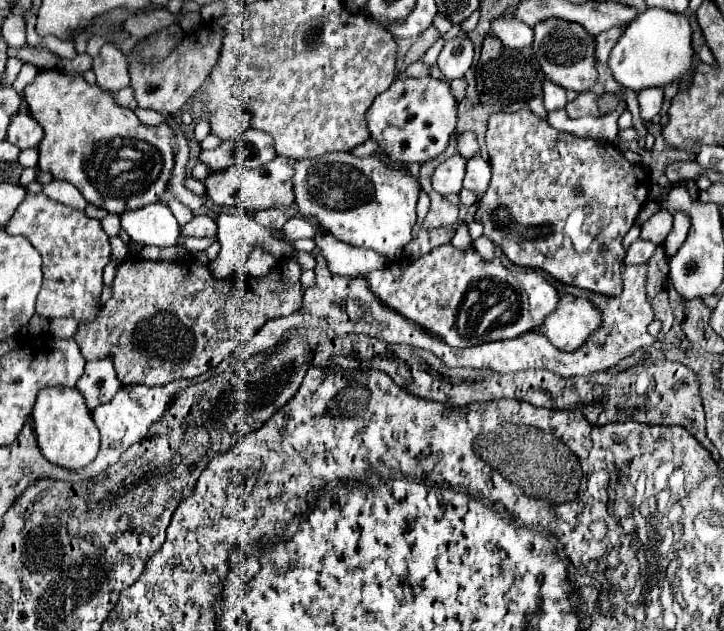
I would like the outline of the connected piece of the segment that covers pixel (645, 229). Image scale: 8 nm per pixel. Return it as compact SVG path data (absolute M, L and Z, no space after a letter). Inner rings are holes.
M660 210L658 214L654 214L650 220L646 220L642 224L642 240L650 240L654 244L662 244L668 236L672 228L672 214L668 210Z

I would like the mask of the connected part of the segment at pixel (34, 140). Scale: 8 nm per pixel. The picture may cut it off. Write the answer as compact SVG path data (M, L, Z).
M18 112L18 116L14 116L14 120L10 120L10 128L6 130L6 138L8 138L8 142L16 144L22 150L36 148L38 142L44 138L44 130L30 114Z

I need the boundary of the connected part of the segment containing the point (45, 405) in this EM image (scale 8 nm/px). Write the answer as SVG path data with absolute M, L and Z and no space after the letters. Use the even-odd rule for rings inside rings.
M44 388L36 398L32 420L36 442L48 462L54 462L56 466L68 470L80 470L96 458L100 446L100 432L92 420L90 410L86 408L82 394L76 388Z

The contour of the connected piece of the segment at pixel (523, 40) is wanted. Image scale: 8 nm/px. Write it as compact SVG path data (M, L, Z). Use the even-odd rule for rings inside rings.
M496 18L492 20L492 32L502 40L506 48L528 48L532 46L532 28L522 24L518 18Z

